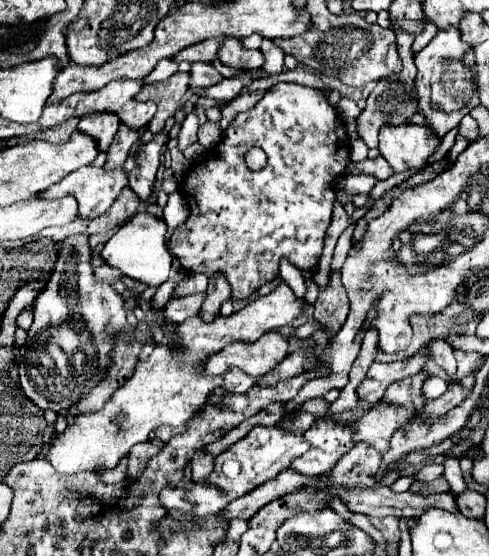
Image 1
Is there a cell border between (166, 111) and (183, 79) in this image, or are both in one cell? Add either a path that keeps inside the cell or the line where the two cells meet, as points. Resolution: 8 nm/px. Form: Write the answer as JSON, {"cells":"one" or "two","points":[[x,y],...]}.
{"cells":"one","points":[[168,93]]}

